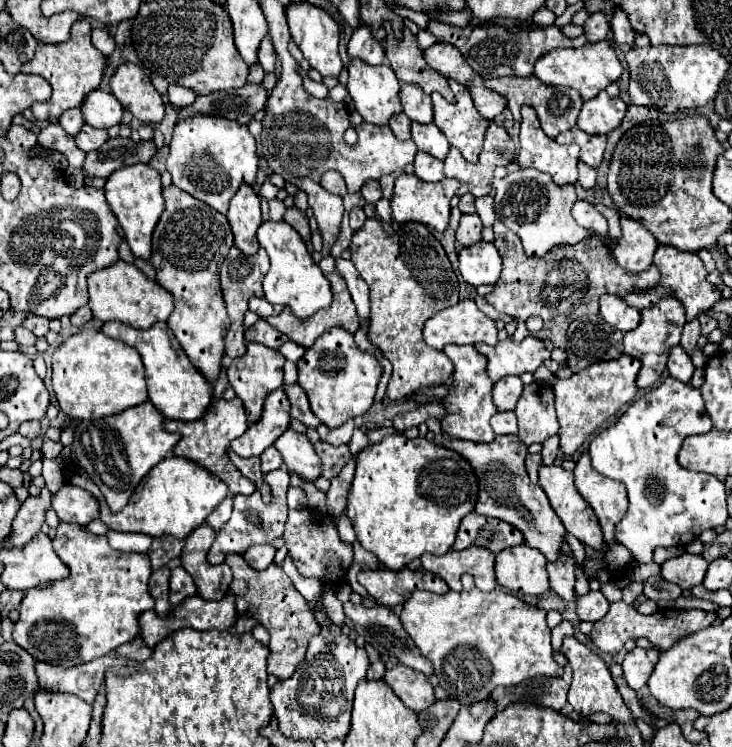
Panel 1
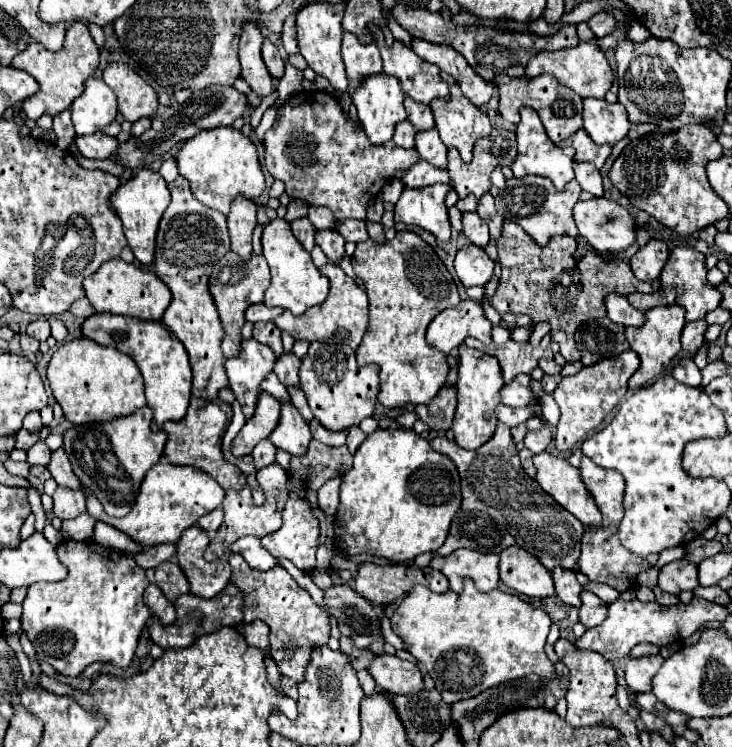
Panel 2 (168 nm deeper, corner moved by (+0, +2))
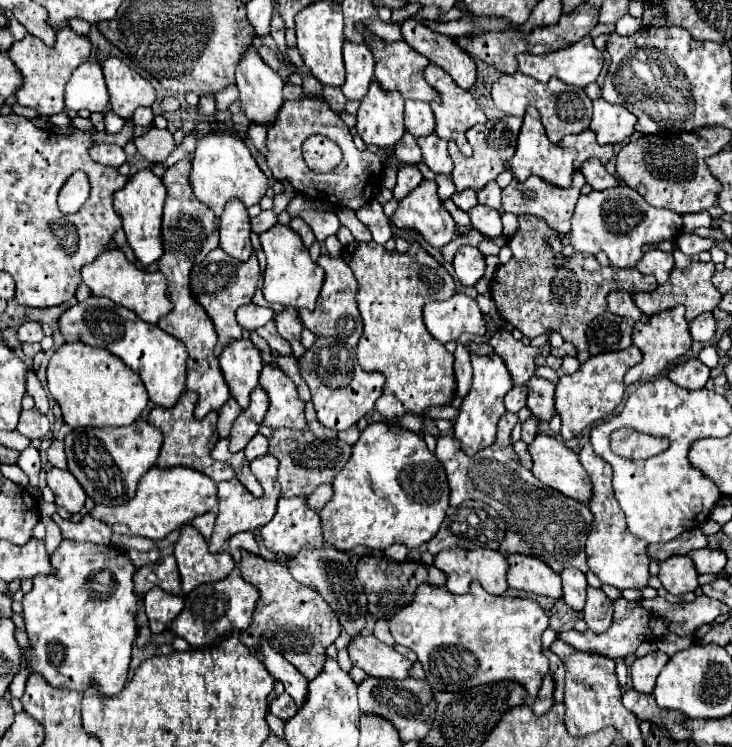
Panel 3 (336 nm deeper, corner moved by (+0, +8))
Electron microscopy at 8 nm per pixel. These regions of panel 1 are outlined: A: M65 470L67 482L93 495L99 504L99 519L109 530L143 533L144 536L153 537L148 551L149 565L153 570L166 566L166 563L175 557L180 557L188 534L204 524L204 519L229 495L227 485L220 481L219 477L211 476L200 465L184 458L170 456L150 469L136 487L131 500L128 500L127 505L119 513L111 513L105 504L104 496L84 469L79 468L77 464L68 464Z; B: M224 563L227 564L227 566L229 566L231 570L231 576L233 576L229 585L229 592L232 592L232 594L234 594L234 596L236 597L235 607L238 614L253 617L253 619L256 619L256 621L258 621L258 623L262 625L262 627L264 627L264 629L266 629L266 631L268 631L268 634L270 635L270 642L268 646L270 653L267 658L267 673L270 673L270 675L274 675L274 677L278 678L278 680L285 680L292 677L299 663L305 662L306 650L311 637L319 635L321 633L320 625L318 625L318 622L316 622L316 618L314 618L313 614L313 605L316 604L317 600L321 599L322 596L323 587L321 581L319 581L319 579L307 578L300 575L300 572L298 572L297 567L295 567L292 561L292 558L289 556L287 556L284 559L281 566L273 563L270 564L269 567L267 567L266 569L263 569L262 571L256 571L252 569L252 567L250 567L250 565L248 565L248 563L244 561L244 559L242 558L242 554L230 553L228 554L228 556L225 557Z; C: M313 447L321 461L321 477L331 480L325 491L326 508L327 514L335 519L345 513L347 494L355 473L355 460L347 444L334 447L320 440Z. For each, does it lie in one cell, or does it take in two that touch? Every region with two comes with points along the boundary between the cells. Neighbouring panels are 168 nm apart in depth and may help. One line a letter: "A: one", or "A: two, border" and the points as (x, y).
A: two, border (153, 538), (169, 535), (184, 540)
B: two, border (281, 565), (281, 569), (291, 580), (293, 586), (312, 605)
C: two, border (352, 459), (340, 470), (330, 479)

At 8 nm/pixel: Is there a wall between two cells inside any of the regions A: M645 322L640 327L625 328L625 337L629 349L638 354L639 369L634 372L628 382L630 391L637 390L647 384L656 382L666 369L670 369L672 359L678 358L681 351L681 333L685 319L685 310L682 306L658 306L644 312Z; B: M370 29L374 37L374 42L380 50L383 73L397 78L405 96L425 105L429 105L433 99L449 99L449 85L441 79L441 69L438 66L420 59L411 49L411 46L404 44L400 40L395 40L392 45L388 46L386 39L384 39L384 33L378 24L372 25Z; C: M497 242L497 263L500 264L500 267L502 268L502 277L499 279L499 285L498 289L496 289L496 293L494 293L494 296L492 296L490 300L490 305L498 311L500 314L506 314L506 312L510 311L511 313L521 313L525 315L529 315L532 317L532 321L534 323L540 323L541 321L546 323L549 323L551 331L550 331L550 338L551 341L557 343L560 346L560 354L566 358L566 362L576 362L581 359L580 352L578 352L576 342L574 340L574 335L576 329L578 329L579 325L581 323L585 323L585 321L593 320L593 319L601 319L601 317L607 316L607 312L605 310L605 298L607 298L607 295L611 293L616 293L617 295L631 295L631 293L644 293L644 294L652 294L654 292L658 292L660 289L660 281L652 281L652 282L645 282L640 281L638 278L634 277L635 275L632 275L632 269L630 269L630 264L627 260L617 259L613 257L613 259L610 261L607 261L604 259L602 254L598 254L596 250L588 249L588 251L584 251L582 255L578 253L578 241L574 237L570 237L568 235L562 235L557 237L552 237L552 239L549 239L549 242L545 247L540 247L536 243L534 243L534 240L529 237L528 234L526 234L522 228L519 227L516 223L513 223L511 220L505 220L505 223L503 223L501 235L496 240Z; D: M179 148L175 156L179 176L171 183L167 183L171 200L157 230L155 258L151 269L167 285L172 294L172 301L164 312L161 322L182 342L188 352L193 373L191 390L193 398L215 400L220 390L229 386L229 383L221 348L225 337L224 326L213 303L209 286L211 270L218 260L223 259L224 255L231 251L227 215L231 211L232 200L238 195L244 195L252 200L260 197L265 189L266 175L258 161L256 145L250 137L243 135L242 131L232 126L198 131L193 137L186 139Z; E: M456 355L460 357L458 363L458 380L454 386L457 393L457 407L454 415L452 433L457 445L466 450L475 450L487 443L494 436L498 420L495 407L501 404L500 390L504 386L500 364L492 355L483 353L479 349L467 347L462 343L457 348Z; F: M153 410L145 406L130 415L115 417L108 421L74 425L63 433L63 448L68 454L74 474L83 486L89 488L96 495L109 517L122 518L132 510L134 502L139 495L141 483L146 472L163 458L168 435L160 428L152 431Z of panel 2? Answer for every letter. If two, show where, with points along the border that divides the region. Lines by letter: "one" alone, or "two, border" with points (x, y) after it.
A: one
B: one
C: one
D: two, border (179, 176), (181, 175), (187, 180), (189, 189), (202, 203), (226, 216)
E: one
F: one

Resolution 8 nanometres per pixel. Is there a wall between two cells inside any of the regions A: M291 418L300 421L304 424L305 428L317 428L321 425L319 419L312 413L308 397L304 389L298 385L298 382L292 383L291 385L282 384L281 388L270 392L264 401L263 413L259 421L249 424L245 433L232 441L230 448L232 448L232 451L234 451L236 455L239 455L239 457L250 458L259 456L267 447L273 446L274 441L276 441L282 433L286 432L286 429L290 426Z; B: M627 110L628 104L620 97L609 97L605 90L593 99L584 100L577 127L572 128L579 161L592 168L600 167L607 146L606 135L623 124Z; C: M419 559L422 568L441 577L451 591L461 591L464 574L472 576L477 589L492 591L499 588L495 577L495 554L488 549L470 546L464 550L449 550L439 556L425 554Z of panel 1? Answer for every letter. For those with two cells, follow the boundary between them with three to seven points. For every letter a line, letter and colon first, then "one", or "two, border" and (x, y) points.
A: two, border (281, 388), (287, 398), (291, 417)
B: two, border (577, 126), (589, 134), (605, 136)
C: one

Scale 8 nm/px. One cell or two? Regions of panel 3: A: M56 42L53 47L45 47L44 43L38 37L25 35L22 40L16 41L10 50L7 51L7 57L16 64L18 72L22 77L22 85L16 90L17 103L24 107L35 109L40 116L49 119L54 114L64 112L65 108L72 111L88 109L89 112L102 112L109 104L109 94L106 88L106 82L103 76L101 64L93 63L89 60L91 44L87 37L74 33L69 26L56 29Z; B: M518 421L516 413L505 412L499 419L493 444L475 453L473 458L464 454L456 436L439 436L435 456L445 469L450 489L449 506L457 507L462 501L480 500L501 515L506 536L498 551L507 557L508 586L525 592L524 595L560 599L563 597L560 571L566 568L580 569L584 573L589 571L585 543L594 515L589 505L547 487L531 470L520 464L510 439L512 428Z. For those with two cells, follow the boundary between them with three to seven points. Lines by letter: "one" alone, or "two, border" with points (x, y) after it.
A: two, border (88, 60), (82, 62), (71, 73), (65, 84), (63, 95), (65, 107)
B: two, border (507, 557), (514, 553), (536, 556), (558, 572)

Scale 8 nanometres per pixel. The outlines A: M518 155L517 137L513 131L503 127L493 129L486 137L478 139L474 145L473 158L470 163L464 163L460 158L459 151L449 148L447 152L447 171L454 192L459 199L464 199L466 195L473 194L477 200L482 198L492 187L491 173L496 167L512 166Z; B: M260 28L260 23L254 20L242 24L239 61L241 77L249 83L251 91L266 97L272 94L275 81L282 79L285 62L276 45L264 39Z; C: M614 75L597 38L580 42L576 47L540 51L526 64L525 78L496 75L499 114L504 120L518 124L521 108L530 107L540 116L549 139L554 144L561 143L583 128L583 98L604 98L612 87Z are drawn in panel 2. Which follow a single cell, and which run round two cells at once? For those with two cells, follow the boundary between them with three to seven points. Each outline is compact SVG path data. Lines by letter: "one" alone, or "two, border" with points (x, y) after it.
A: one
B: two, border (265, 39), (260, 48), (261, 59), (274, 81)
C: two, border (525, 78), (535, 77), (546, 72), (551, 74), (561, 84), (568, 86), (583, 97)

